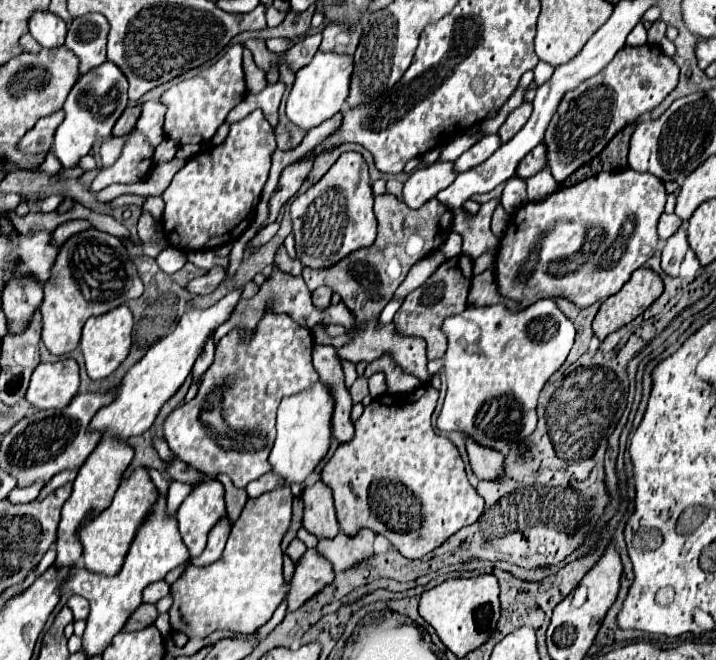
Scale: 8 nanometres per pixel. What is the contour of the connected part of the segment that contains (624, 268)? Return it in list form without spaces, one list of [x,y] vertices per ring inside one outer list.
[[[632,168],[620,172],[600,172],[576,186],[558,190],[542,202],[528,202],[510,220],[508,234],[500,242],[496,254],[496,282],[498,294],[518,302],[520,310],[538,302],[540,298],[566,298],[580,310],[604,302],[616,294],[646,260],[658,250],[656,224],[664,212],[666,190],[652,174],[640,174]]]

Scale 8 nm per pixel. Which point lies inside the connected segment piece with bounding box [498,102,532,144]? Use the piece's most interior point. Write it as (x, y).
(517, 119)

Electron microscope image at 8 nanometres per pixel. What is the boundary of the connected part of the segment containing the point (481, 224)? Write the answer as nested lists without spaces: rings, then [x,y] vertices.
[[[498,200],[480,206],[476,214],[466,214],[462,208],[452,210],[452,230],[462,236],[462,254],[475,260],[486,250],[498,248],[498,238],[490,230],[490,218]]]

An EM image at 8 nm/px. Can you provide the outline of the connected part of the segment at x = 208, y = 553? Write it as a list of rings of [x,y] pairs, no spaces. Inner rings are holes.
[[[222,518],[222,520],[212,528],[204,552],[202,552],[198,558],[190,558],[190,564],[202,568],[202,566],[208,566],[208,564],[216,562],[216,560],[222,556],[226,538],[228,538],[228,534],[230,534],[230,526],[232,526],[232,524],[228,522],[228,518]]]

